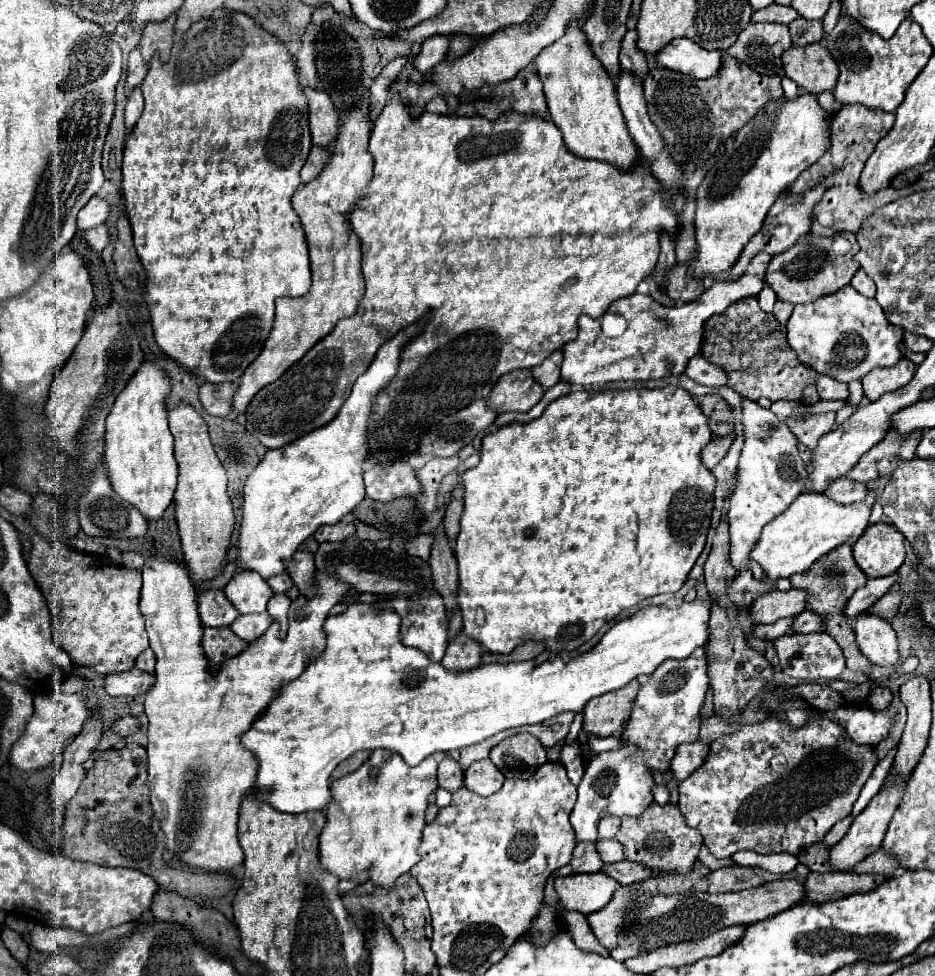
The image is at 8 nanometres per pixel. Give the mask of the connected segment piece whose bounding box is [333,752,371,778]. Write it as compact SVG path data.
M357 752L357 754L353 754L349 760L345 760L345 764L337 766L337 772L333 772L333 778L343 778L345 774L355 772L369 756L371 756L371 752Z

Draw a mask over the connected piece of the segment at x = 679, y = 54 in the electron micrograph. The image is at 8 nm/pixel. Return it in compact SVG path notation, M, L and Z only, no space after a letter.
M673 40L665 52L657 54L657 62L669 70L687 74L695 80L711 78L721 68L723 52L703 50L693 40Z

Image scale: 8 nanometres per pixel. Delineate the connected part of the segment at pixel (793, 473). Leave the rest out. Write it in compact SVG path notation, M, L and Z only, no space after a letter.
M741 396L743 404L743 450L739 458L737 488L731 496L729 508L729 534L731 534L731 562L737 570L745 568L749 548L757 544L761 528L781 514L807 486L807 468L797 450L797 438L789 432L787 424L771 410L761 408L757 402Z

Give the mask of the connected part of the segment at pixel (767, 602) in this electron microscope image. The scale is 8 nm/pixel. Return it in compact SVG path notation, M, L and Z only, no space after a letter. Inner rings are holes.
M791 588L789 592L773 592L773 596L761 596L751 608L753 624L773 624L779 618L789 618L805 610L805 590Z

